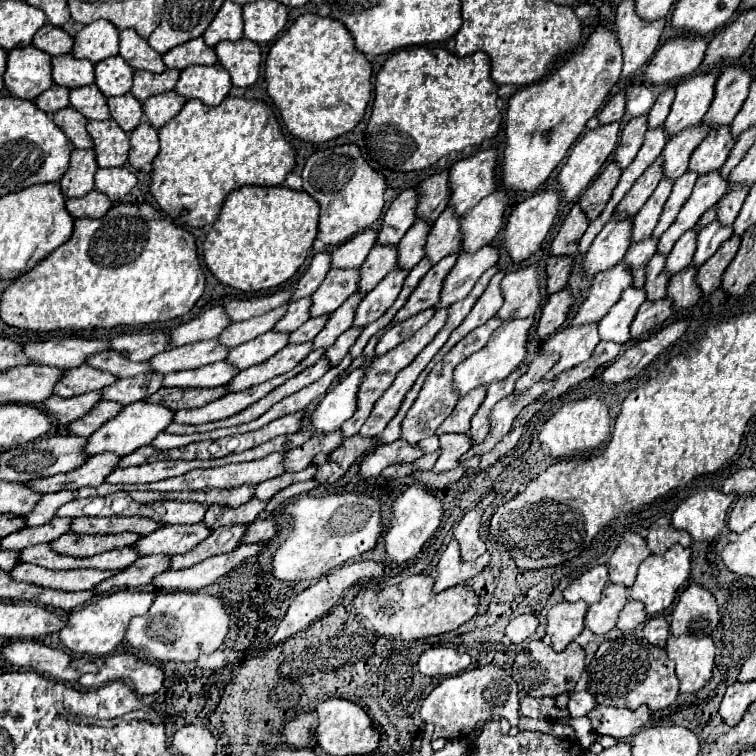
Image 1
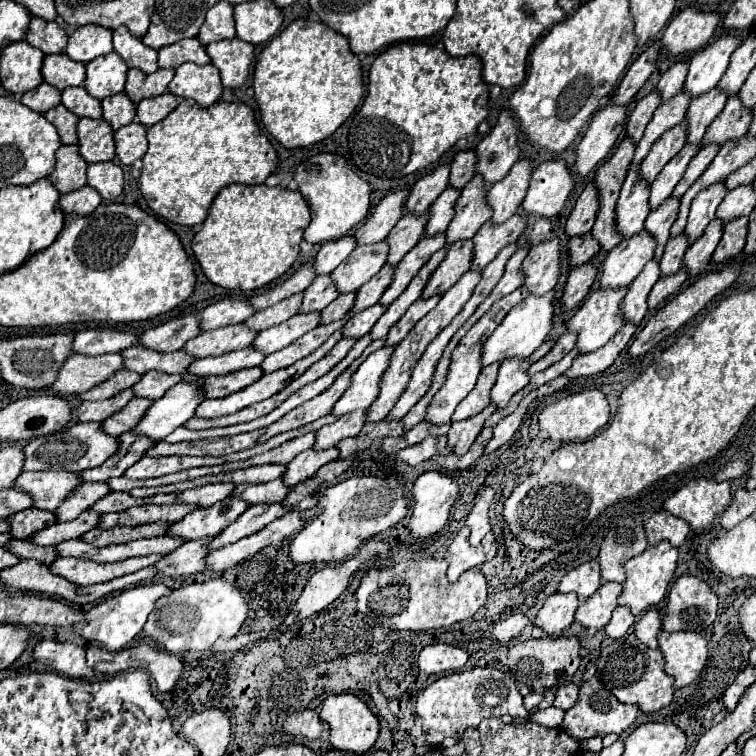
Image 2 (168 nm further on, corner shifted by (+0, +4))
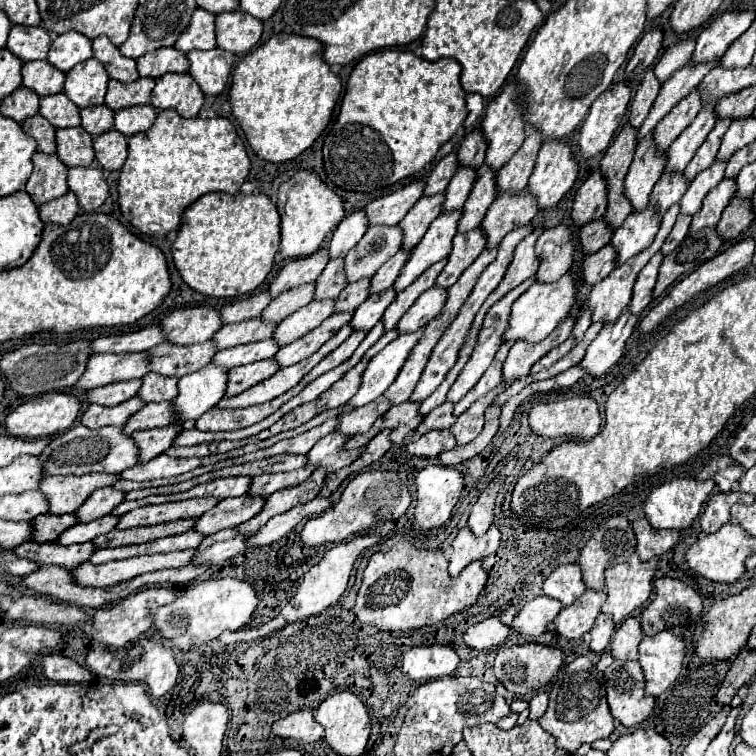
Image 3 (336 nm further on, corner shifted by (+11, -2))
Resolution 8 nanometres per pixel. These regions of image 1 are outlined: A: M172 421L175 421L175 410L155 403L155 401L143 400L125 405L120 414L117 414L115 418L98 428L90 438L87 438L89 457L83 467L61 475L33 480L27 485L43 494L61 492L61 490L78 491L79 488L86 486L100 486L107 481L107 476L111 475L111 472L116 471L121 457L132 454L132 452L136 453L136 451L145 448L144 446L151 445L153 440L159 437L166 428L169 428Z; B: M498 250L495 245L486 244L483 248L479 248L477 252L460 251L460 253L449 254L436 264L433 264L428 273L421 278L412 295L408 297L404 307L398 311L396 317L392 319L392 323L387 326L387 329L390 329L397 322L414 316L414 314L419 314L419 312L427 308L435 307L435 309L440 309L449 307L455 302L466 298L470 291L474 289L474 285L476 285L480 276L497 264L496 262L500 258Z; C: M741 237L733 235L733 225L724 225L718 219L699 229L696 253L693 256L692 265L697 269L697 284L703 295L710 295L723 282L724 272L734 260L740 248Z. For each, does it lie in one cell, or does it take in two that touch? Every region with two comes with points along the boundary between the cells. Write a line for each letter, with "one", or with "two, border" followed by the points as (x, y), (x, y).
A: two, border (89, 455), (113, 451), (120, 457)
B: two, border (459, 253), (455, 263), (443, 280), (439, 301), (435, 307)
C: two, border (733, 235), (715, 252), (697, 268)

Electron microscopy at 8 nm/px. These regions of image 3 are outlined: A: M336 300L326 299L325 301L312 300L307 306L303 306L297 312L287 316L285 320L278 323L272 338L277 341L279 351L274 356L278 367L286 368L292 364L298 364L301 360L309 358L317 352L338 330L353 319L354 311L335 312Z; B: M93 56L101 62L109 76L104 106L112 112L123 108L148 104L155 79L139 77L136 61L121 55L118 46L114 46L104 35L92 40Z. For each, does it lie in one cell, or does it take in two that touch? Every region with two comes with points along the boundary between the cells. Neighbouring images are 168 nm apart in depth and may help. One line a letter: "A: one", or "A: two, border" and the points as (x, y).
A: two, border (334, 311), (313, 329), (280, 347)
B: two, border (139, 77), (131, 82), (110, 79)

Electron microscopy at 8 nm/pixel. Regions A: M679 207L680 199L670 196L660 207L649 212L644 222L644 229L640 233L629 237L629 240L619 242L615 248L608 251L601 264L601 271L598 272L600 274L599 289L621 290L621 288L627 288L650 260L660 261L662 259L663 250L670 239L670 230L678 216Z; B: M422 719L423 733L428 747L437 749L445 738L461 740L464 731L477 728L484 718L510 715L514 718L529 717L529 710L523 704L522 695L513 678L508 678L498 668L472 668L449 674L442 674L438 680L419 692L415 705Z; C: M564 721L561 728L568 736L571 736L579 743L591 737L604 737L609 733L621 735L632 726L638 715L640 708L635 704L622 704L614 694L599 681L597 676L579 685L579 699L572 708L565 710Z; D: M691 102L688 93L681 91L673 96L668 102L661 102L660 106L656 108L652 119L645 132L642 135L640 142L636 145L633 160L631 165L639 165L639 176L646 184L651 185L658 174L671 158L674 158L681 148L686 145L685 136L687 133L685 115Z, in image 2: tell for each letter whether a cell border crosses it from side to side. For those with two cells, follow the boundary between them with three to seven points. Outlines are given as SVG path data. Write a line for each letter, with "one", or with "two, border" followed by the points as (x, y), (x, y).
A: two, border (643, 230), (655, 241), (653, 258)
B: one
C: one
D: two, border (684, 121), (670, 127), (651, 146), (640, 165)

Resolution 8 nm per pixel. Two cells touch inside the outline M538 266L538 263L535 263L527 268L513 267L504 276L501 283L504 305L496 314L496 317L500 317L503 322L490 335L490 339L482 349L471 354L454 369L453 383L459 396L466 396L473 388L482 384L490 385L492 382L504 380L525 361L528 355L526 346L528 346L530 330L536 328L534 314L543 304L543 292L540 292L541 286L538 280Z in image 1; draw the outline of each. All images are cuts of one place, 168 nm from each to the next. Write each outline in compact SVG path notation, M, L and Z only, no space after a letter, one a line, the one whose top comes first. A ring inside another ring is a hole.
M535 263L527 268L513 267L507 272L501 283L504 305L496 317L506 321L536 314L538 307L543 304L538 266L538 263Z
M534 316L503 321L499 328L496 328L494 333L490 335L490 339L482 349L471 354L454 369L453 383L459 396L466 396L473 388L482 384L490 385L492 382L504 380L510 376L528 355L526 346L528 346L530 330L533 328L536 328Z

